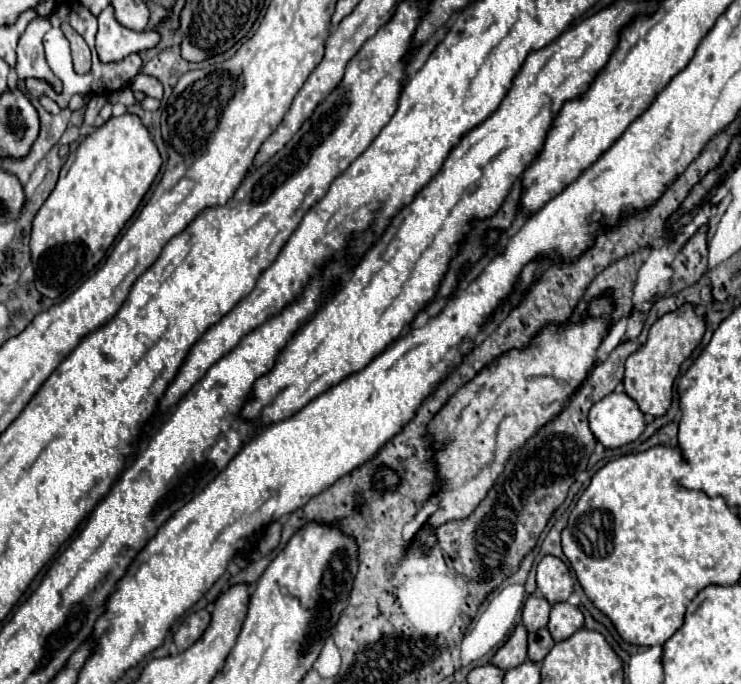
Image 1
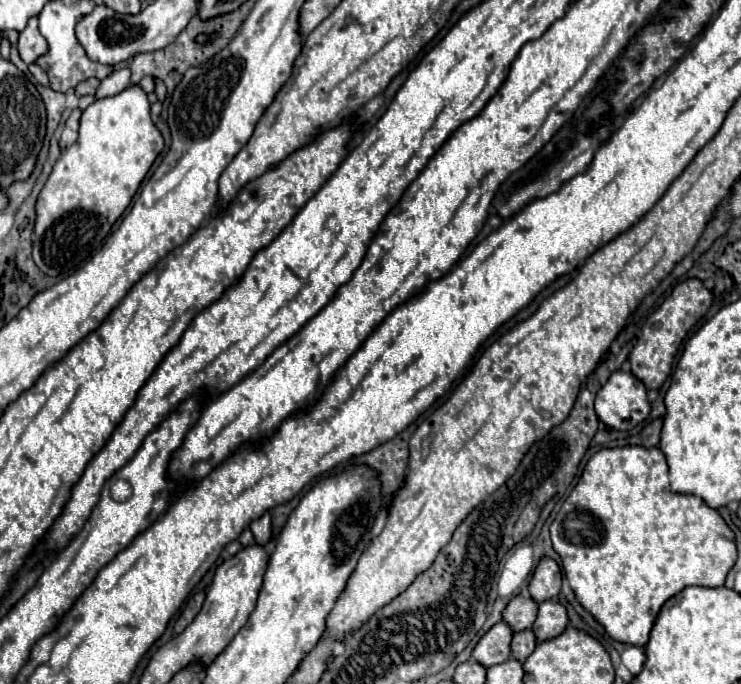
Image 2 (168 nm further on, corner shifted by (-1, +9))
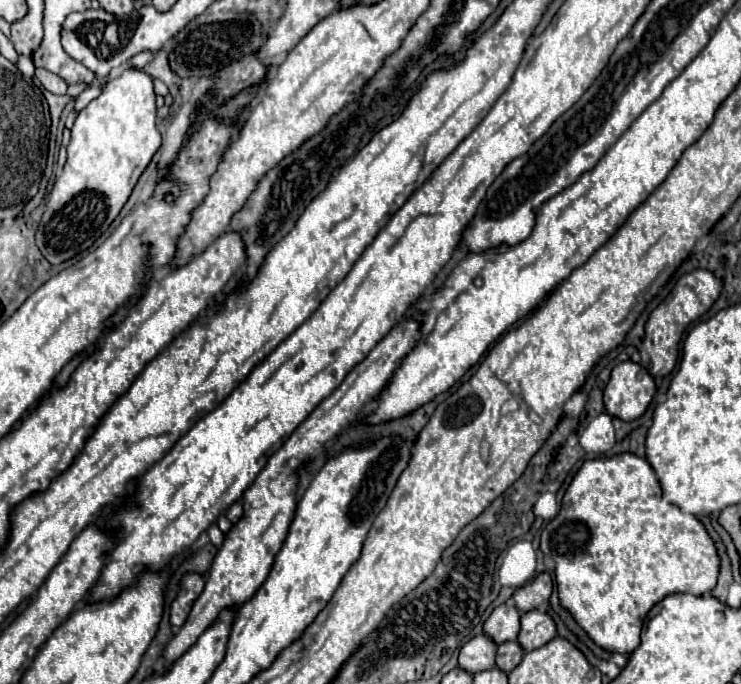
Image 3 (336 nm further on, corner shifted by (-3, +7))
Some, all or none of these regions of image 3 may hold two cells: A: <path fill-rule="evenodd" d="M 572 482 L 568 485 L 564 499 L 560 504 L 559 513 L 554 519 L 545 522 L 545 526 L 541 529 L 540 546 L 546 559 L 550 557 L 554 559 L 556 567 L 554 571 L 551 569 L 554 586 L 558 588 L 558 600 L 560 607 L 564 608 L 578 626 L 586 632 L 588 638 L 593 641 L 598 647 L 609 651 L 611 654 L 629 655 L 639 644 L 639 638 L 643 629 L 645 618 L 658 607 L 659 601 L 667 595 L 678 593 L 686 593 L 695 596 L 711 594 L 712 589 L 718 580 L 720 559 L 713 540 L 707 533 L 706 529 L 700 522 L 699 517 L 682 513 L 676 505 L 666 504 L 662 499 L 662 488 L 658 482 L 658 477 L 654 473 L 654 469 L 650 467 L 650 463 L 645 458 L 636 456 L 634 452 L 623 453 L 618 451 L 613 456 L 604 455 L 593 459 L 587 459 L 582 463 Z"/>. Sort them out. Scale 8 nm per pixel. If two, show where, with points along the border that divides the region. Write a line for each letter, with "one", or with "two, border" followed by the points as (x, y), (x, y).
A: one

